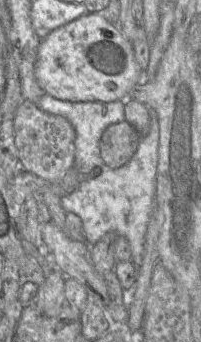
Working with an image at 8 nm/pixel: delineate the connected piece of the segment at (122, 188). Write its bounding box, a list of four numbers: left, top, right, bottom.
[37,94,160,268]

